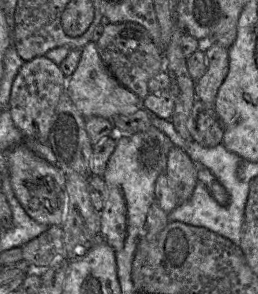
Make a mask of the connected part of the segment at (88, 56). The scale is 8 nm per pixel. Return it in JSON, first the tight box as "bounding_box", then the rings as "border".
{"bounding_box":[66,43,142,120],"border":[[[88,43],[81,49],[81,58],[73,75],[67,78],[66,92],[78,111],[85,117],[103,117],[112,120],[116,115],[128,115],[142,107],[141,99],[122,86],[101,60],[96,44]]]}

